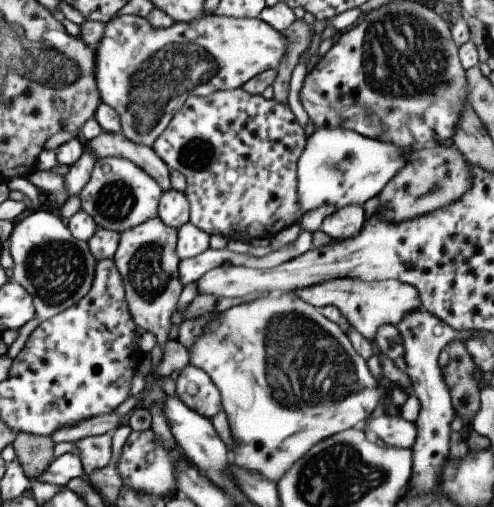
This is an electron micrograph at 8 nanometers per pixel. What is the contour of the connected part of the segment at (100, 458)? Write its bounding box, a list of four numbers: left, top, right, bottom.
[74,433,111,476]

